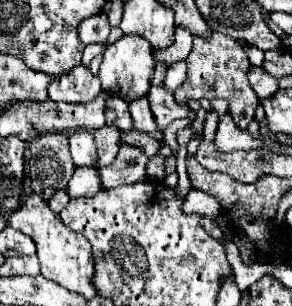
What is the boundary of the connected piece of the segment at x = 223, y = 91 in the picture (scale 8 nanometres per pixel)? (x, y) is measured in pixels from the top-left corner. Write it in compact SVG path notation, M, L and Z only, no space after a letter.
M212 33L210 41L194 37L194 47L190 51L190 57L186 59L186 65L188 65L188 75L186 81L174 93L176 101L188 103L192 99L226 99L228 113L232 115L234 123L240 129L248 129L248 123L254 119L254 111L258 107L258 97L250 89L246 79L250 61L244 53L244 41L220 33Z

